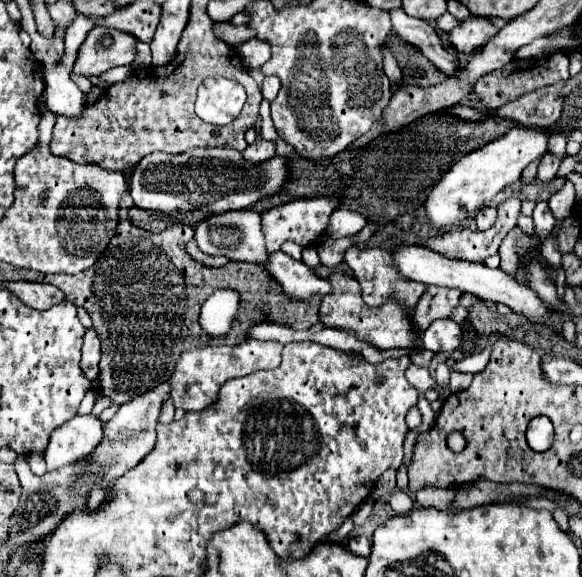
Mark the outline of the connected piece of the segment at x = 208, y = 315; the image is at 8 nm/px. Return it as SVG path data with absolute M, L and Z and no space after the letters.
M219 289L203 303L199 323L211 335L225 335L231 329L233 317L239 309L239 293L233 289Z

